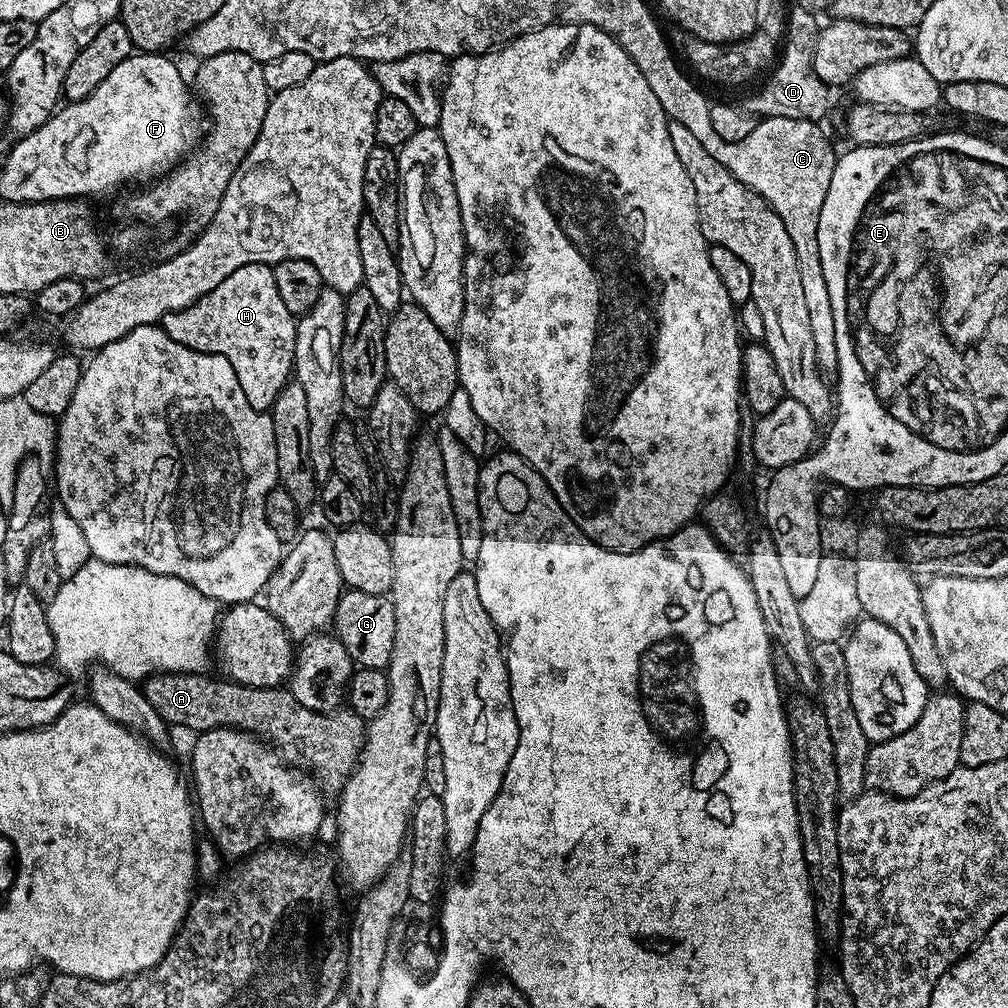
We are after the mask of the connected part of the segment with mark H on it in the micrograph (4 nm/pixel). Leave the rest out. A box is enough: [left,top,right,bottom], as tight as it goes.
[159,264,297,412]

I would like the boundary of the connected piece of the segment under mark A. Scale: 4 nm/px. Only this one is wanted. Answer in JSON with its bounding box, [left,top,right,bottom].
[142,672,366,790]

